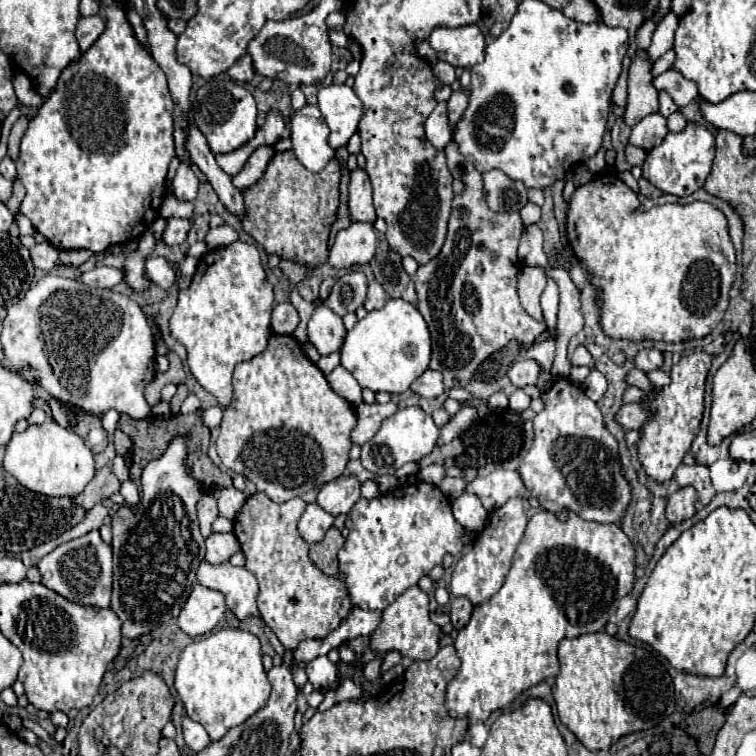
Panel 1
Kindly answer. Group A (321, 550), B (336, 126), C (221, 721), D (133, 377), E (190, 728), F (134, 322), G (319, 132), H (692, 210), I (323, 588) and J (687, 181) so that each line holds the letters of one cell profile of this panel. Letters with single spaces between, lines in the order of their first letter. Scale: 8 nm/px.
A
B
C
D F
E
G
H
I
J

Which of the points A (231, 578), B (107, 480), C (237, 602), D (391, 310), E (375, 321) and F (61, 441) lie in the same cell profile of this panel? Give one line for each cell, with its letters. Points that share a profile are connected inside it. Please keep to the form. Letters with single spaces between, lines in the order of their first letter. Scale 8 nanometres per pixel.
A C
B
D E
F

